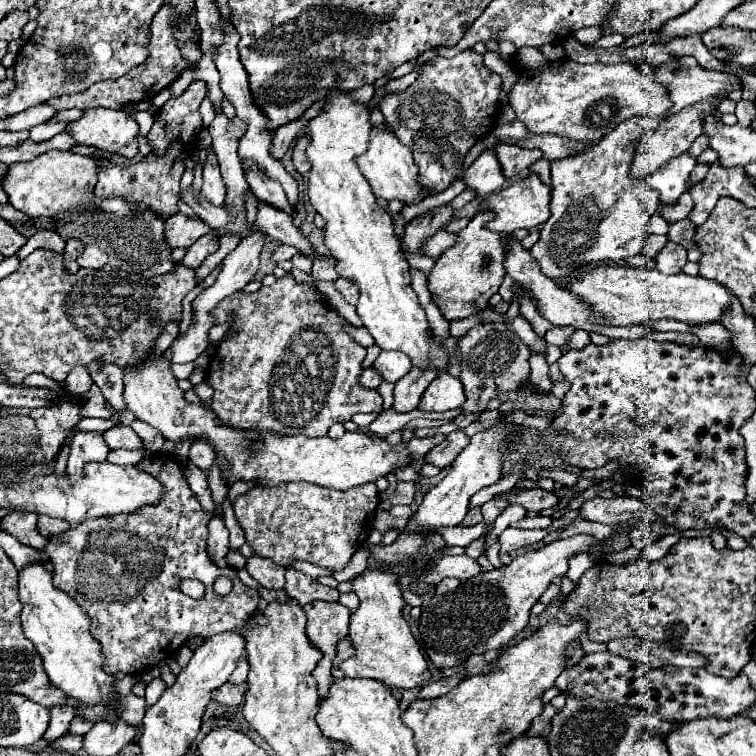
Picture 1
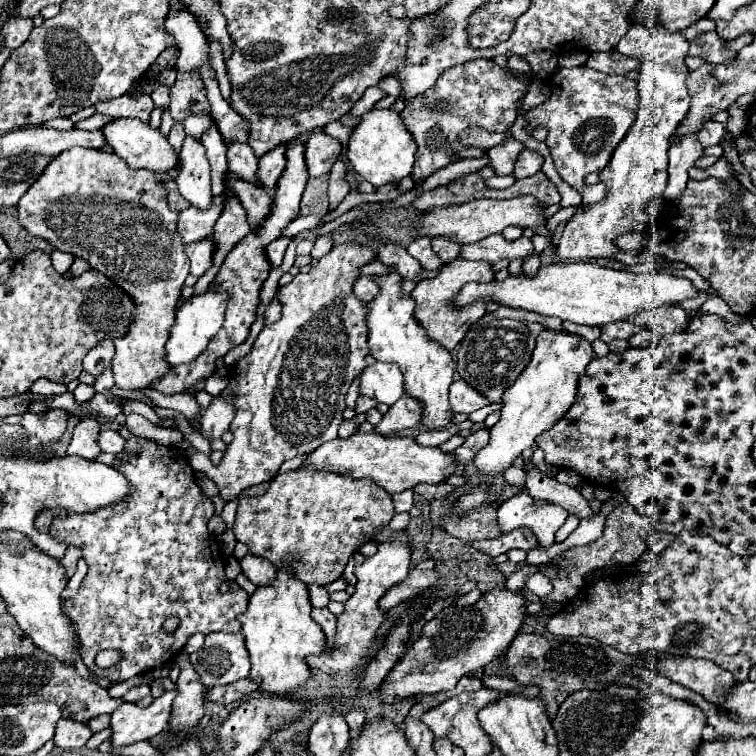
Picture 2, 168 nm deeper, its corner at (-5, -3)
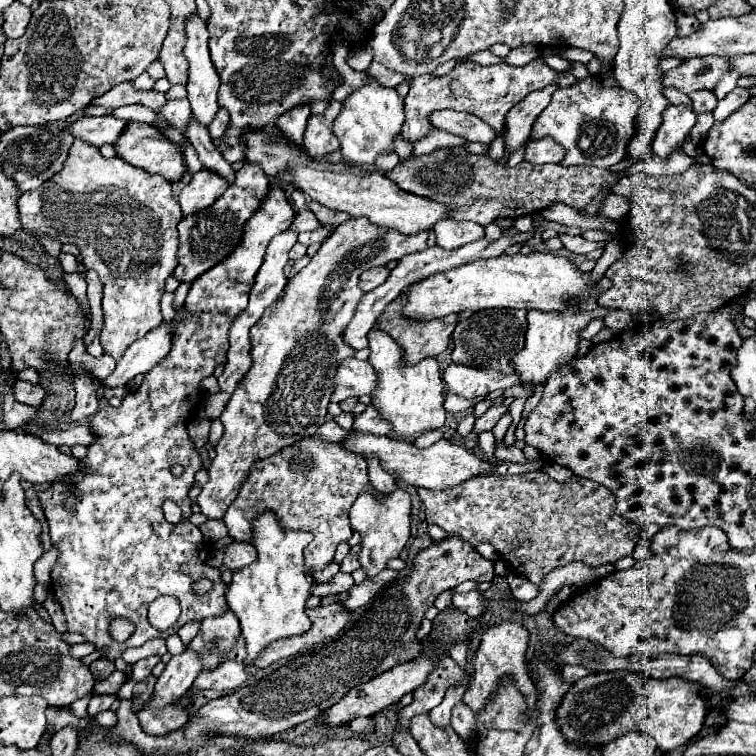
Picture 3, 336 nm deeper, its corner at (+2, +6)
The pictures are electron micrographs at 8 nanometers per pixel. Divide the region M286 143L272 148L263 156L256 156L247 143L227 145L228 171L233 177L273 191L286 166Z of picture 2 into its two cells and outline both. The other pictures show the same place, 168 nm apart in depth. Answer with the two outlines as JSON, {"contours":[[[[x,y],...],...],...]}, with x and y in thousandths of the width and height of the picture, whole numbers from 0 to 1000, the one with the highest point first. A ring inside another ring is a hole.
{"contours":[[[[307,188],[300,192],[302,226],[308,234],[333,245],[348,247],[343,237],[343,212],[336,197],[327,189]]],[[[378,189],[360,196],[343,212],[343,237],[348,249],[361,253],[378,220]]]]}

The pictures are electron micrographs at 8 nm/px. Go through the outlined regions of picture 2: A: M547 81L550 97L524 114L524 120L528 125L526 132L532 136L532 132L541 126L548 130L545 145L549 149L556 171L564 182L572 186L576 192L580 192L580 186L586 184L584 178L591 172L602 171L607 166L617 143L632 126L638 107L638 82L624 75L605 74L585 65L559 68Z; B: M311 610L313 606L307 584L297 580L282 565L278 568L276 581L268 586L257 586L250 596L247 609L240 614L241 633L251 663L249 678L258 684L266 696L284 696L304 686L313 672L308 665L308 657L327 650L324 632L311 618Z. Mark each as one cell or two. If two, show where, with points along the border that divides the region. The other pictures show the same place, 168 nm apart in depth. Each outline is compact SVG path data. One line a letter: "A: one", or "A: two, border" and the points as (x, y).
A: one
B: one

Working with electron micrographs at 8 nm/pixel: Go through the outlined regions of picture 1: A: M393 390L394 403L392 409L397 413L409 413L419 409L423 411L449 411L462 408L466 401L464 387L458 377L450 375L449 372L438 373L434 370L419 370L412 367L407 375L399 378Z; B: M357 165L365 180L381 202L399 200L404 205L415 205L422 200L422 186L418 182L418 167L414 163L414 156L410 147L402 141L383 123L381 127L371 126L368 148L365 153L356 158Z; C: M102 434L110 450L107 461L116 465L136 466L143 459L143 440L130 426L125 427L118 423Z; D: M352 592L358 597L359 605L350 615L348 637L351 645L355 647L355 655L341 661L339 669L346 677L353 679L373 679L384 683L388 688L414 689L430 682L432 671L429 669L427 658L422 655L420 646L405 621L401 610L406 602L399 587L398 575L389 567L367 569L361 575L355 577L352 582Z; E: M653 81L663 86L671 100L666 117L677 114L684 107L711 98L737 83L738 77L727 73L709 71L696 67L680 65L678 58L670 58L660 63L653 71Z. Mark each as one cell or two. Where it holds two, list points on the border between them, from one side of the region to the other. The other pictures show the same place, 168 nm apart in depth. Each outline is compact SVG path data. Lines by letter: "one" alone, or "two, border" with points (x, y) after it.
A: two, border (439, 373), (422, 392), (417, 405), (418, 408)
B: one
C: two, border (142, 448), (117, 448), (110, 450)
D: one
E: one

